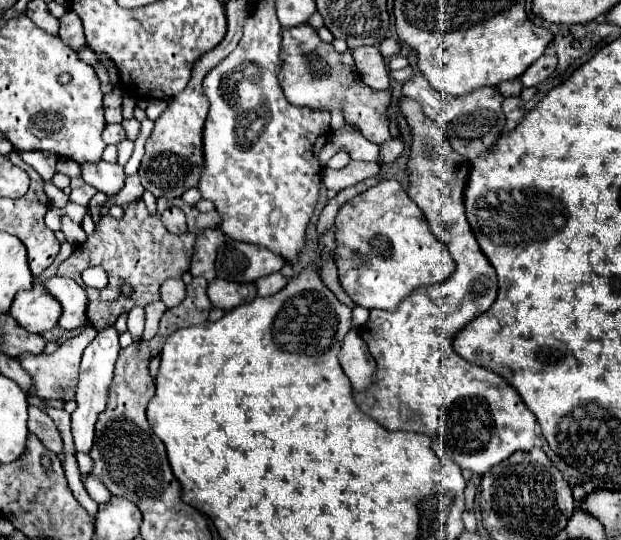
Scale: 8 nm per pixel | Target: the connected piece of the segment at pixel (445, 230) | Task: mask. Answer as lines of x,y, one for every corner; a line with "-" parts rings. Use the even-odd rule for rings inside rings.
403,97
401,111
413,135
407,193
423,211
435,237
449,247
457,267
443,283
413,291
395,313
371,311
367,323
359,327
359,335
377,361
375,387
353,397
357,407
381,427
425,433
433,437
433,449
441,459
451,459
461,469
483,475
515,451
533,449
537,419
501,375
467,363
451,349
455,334
497,299
497,275
465,219
463,191
469,161
451,151
443,131
429,123
419,111
419,103

